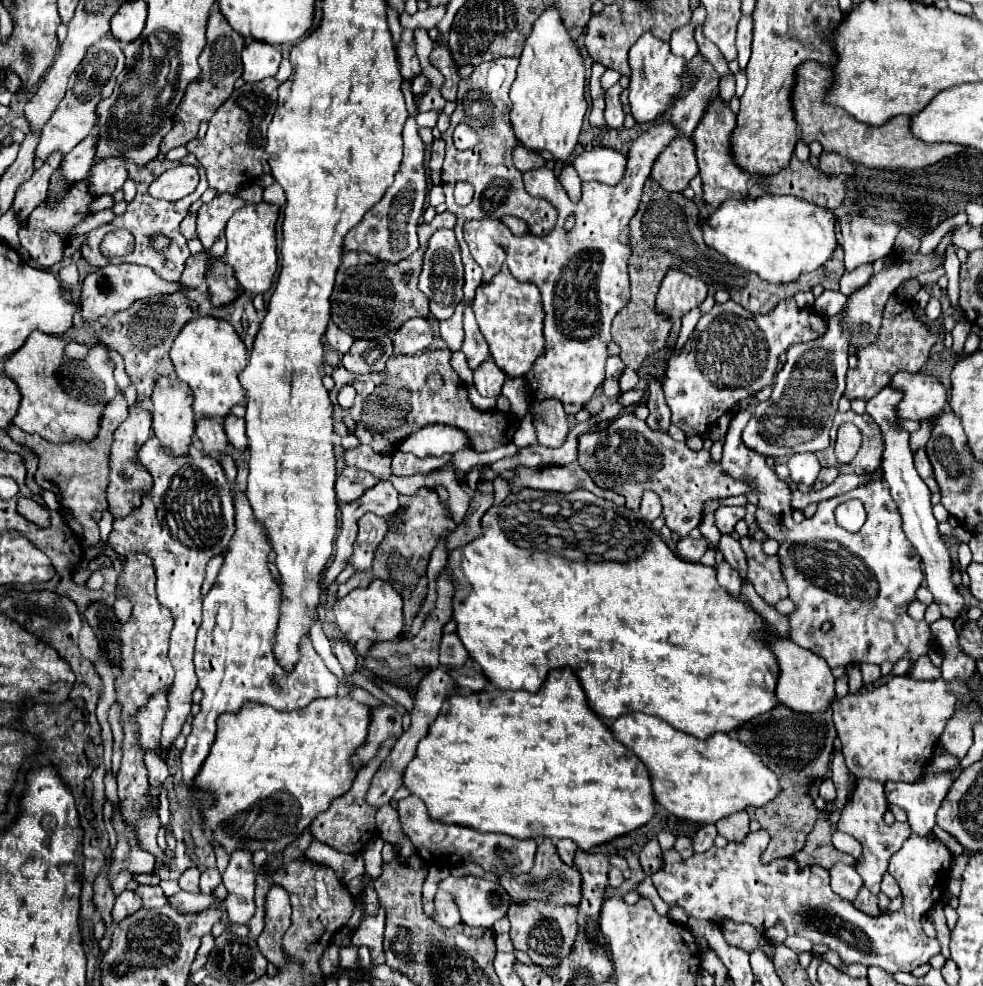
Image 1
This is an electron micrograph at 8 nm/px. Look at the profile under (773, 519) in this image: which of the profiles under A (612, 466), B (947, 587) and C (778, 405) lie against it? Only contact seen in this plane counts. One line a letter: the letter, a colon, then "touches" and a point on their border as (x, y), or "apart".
A: touches (738, 478)
B: touches (903, 529)
C: touches (743, 441)

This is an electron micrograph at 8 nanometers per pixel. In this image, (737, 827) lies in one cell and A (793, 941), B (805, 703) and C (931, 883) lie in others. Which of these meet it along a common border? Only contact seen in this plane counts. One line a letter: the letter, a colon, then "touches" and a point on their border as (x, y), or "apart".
A: apart
B: apart
C: touches (739, 841)

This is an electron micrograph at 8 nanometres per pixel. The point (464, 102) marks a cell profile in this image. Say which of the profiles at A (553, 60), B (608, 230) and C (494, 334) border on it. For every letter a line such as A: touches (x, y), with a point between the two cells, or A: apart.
A: touches (511, 105)
B: touches (469, 247)
C: touches (478, 324)

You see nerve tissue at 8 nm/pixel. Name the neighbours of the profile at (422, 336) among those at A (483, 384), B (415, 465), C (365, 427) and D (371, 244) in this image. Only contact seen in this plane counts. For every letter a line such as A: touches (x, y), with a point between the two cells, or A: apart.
A: apart
B: apart
C: touches (410, 354)
D: apart

